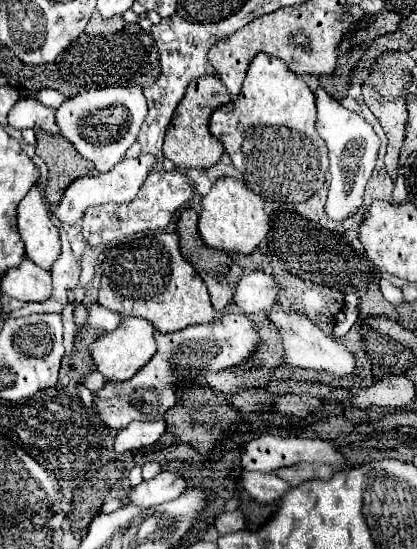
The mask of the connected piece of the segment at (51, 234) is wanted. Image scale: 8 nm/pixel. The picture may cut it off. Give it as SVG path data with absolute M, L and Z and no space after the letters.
M33 186L31 192L19 204L17 226L21 240L25 242L25 254L39 268L51 272L53 262L61 256L59 230L47 216L47 208L41 202L39 188Z

